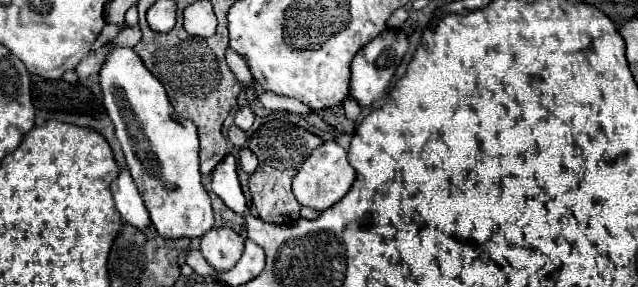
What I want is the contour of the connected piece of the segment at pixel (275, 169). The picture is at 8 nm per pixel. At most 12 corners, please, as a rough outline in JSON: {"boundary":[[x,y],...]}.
{"boundary":[[270,120],[250,138],[260,166],[252,206],[270,224],[292,224],[292,178],[316,134]]}

